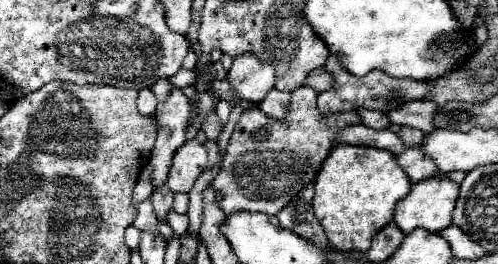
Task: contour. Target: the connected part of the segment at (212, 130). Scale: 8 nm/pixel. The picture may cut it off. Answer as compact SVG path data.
M212 108L210 112L208 112L208 116L202 120L202 130L204 130L204 134L208 136L208 140L218 140L218 136L220 136L220 132L222 132L222 122L220 122L220 118L218 118L218 114L216 114L216 108Z

